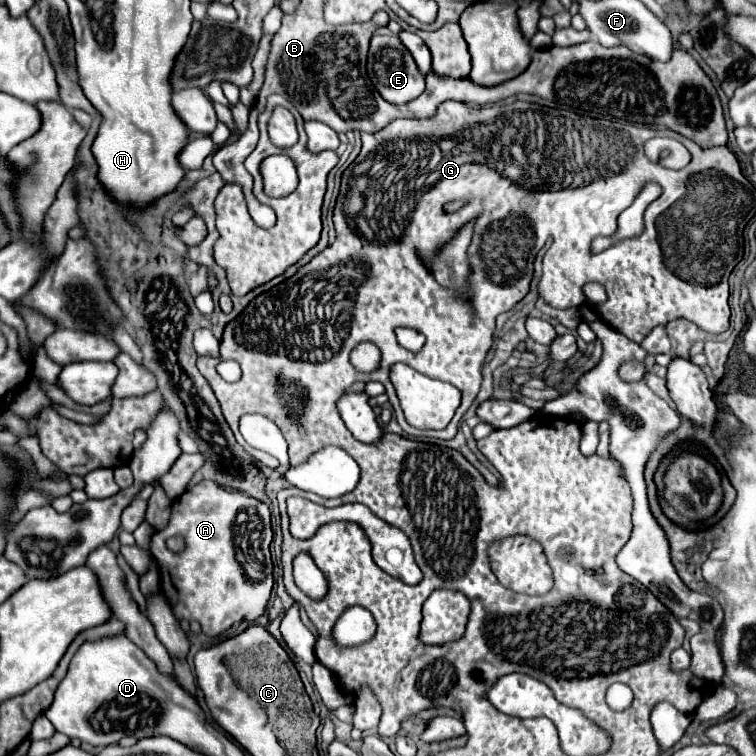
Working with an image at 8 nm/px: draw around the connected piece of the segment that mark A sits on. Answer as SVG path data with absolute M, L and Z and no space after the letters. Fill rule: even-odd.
M201 481L173 501L167 527L155 531L149 543L149 551L161 571L161 595L173 609L173 615L179 621L197 621L203 633L211 637L221 635L239 621L255 623L265 613L271 597L271 567L267 567L263 581L249 581L235 559L231 527L239 509L247 507L255 507L261 519L265 523L269 521L269 507L263 501L239 491L227 491L213 481ZM175 535L185 537L187 547L183 553L171 553L165 545L165 541Z

